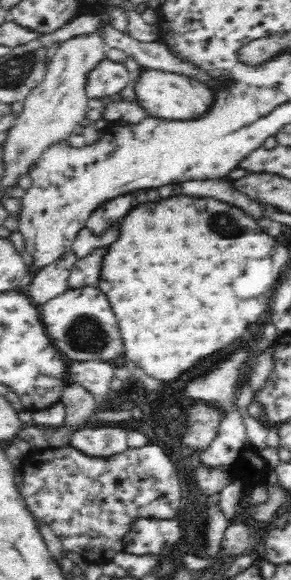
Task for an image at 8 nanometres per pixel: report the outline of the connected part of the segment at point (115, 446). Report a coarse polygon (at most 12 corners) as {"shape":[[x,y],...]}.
{"shape":[[92,427],[72,435],[70,446],[88,456],[125,452],[119,427]]}

